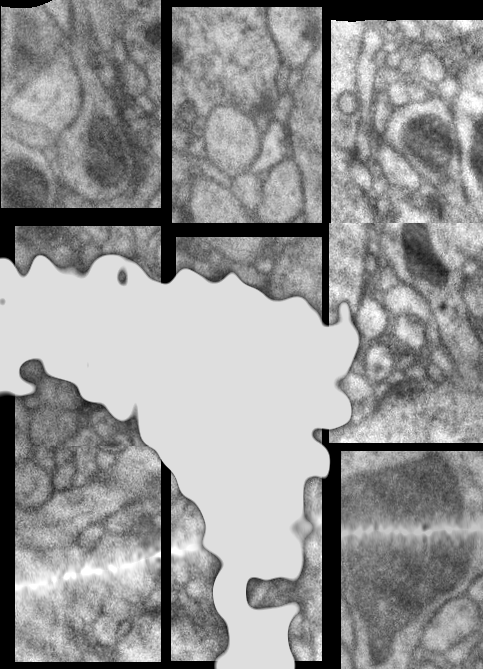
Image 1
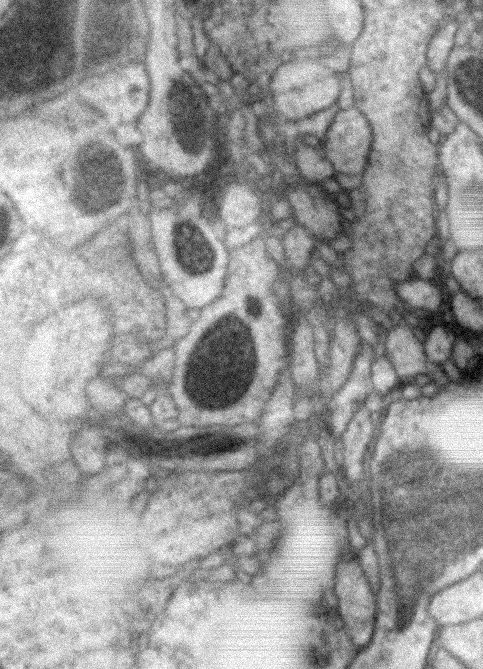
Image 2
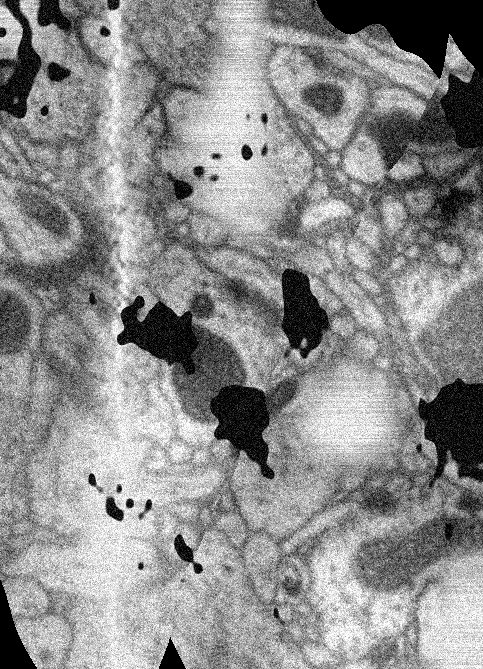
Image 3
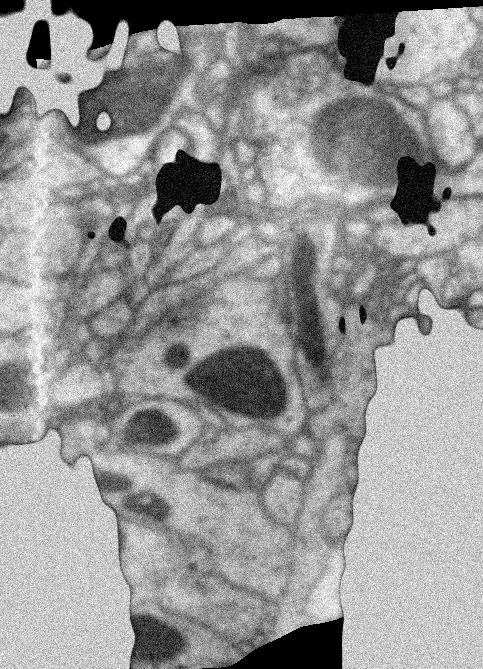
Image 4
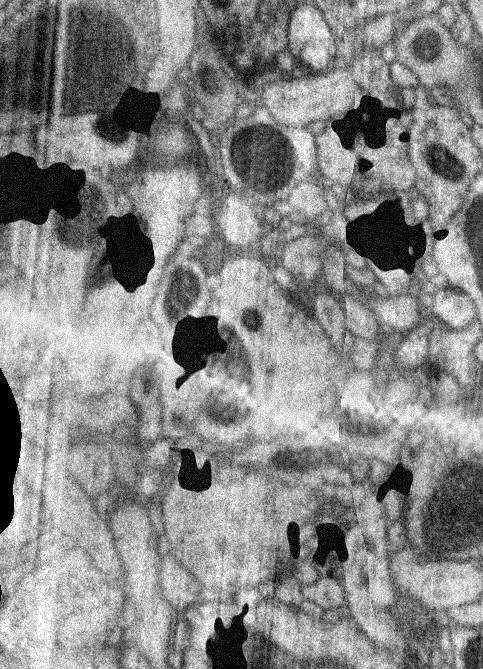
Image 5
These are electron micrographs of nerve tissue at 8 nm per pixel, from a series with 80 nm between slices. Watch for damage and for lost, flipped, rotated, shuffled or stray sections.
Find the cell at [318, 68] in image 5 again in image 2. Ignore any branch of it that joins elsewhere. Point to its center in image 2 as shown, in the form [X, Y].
[345, 9]

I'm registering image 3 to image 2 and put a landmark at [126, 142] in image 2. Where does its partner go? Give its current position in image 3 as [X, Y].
[3, 270]

